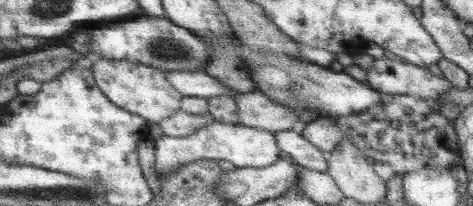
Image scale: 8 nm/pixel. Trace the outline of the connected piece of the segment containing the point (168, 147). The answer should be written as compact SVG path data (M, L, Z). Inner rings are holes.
M215 121L202 127L188 137L170 137L162 135L156 141L156 173L159 179L168 172L176 172L184 164L193 164L202 160L223 160L231 162L238 168L268 167L280 160L281 148L274 132L253 128L242 124L225 124Z

